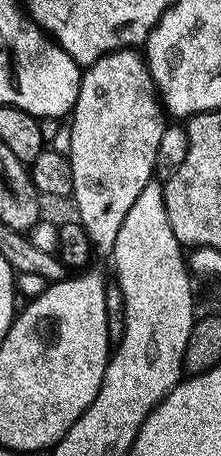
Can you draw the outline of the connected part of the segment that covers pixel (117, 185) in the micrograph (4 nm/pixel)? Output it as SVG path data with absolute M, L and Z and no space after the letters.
M132 49L115 51L113 55L108 55L83 72L80 96L76 102L74 118L70 123L73 196L76 207L80 210L78 222L86 229L92 242L92 250L97 256L111 257L116 248L118 233L122 233L122 225L130 209L134 209L134 201L142 197L142 189L146 189L154 182L159 161L159 145L162 143L166 128L166 111L158 98L152 72L148 70L147 62L136 55L139 54Z

